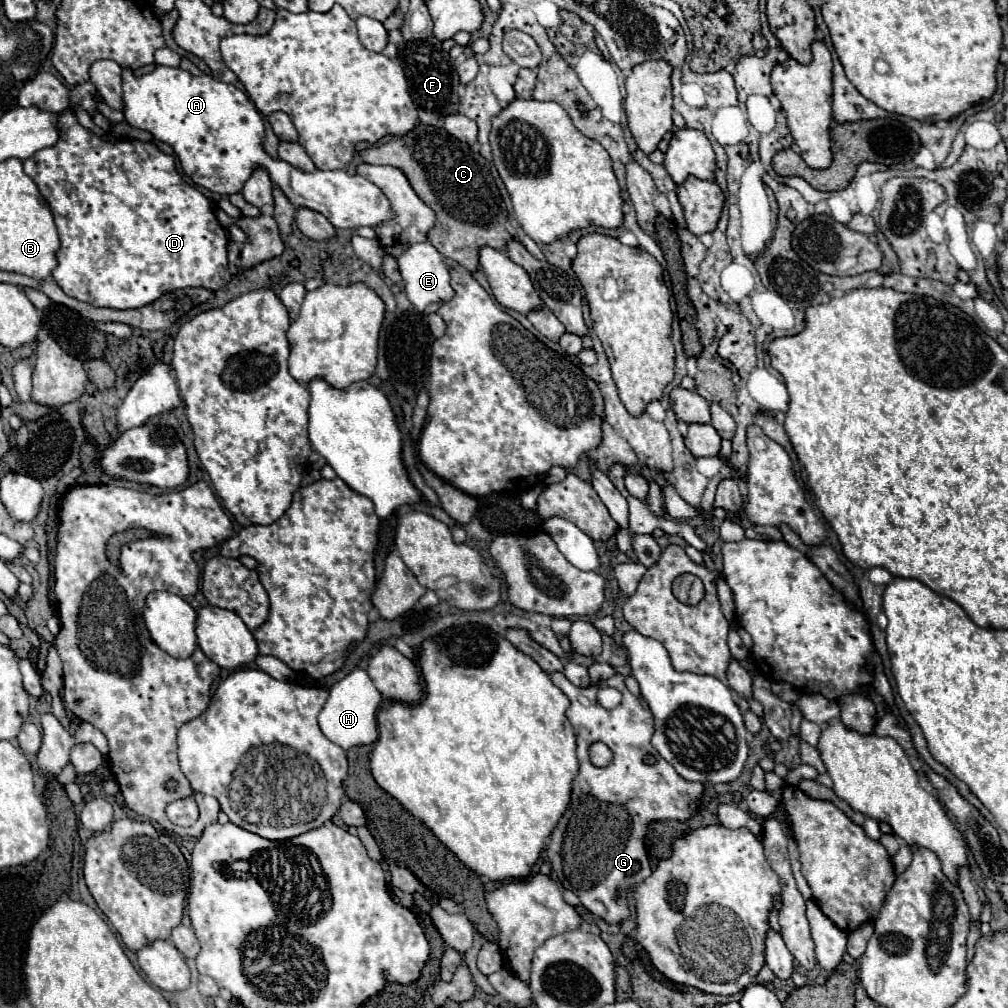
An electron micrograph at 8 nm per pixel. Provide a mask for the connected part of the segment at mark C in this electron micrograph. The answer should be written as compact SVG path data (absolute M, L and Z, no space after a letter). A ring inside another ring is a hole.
M417 123L407 135L391 139L389 143L383 143L379 147L367 147L363 151L357 153L359 159L363 163L371 163L371 165L391 165L397 167L405 173L405 177L409 179L409 185L413 187L413 191L435 211L437 215L437 225L429 235L429 241L435 245L435 249L447 257L453 259L455 263L463 265L469 271L475 271L479 265L479 257L477 251L483 245L491 245L495 249L503 249L507 245L507 239L511 239L511 233L507 231L507 211L505 211L505 203L501 199L501 193L491 177L489 171L489 163L475 151L471 151L471 147L455 137L451 137L445 129L435 129L431 125L425 123Z

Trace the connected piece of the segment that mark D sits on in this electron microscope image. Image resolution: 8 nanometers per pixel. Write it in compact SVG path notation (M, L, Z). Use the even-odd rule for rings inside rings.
M71 111L63 113L59 127L63 127L63 139L55 147L45 147L27 159L25 171L51 205L61 239L59 265L51 275L67 295L93 307L137 309L153 303L167 291L185 287L217 291L231 281L225 229L219 225L211 201L177 173L171 155L143 141L109 143L81 127Z

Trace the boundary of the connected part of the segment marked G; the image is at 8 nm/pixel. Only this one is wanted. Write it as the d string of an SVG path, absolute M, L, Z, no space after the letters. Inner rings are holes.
M551 673L551 681L569 697L571 705L565 711L569 723L575 729L577 735L577 757L579 757L579 775L573 781L573 793L571 793L571 805L561 817L559 825L555 827L553 835L549 837L547 843L547 857L551 861L553 871L557 873L559 881L563 883L565 889L573 891L579 899L581 905L585 905L591 913L603 917L607 923L621 923L623 919L629 917L629 907L625 903L625 891L631 889L635 883L641 883L649 873L649 857L645 851L645 835L647 835L647 825L649 821L655 819L679 819L685 821L689 819L699 805L699 797L703 795L703 785L695 781L687 781L679 777L679 773L669 765L651 745L651 735L653 735L653 719L649 709L645 709L633 693L625 687L623 675L613 675L611 679L599 683L599 685L589 685L585 689L575 687L563 673ZM599 687L617 687L623 693L623 703L615 709L605 709L597 701L597 691ZM593 741L603 741L611 751L613 751L613 763L605 769L593 767L589 761L589 745Z

